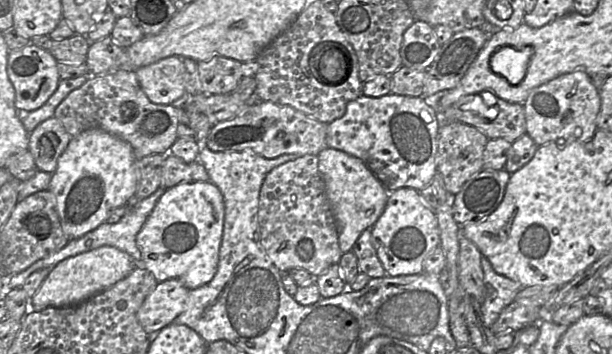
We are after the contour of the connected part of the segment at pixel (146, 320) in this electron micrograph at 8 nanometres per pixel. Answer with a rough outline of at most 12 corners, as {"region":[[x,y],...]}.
{"region":[[179,279],[158,282],[137,312],[151,337],[186,308]]}

